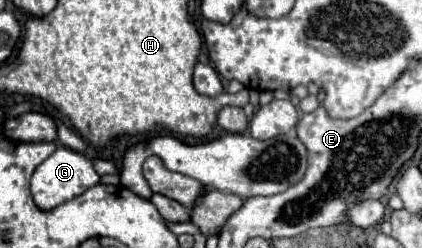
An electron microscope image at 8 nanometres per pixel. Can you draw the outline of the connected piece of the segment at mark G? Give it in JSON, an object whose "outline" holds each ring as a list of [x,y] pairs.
{"outline":[[[60,145],[46,161],[42,161],[36,167],[36,171],[34,171],[32,179],[30,179],[30,193],[32,193],[32,199],[34,199],[38,209],[50,211],[50,209],[62,205],[62,203],[82,195],[84,191],[88,191],[96,183],[100,183],[100,175],[94,171],[92,161],[86,159],[82,153]]]}

